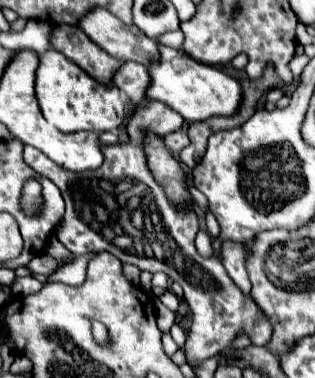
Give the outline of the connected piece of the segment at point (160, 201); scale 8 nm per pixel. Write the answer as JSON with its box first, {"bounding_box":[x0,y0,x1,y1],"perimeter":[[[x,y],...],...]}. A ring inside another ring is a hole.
{"bounding_box":[24,142,272,362],"perimeter":[[[134,142],[102,146],[102,154],[104,164],[100,168],[88,172],[70,172],[56,166],[34,146],[24,146],[24,162],[44,178],[52,180],[60,188],[66,202],[66,214],[62,224],[56,228],[56,238],[74,256],[110,252],[126,264],[134,264],[152,274],[164,272],[178,282],[194,316],[184,346],[188,362],[202,362],[216,356],[234,340],[240,328],[250,334],[256,346],[264,346],[270,340],[272,326],[252,298],[246,298],[230,280],[222,262],[198,256],[194,248],[194,236],[200,230],[198,216],[192,210],[176,210],[168,202],[164,188],[156,182],[152,170],[148,170],[142,146]],[[132,196],[138,196],[140,202],[140,226],[132,226],[130,222],[130,210],[134,210],[134,206],[128,202],[134,200]],[[148,220],[152,220],[154,226],[152,246],[144,246],[144,228],[148,228]]]}

